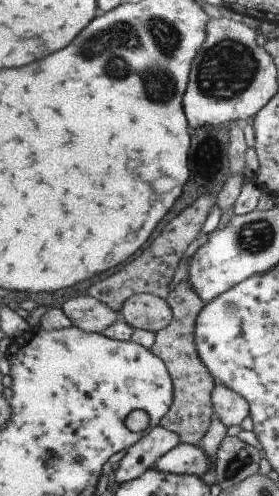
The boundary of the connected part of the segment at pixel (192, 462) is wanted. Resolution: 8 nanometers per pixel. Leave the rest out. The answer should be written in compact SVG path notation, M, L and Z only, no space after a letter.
M177 443L153 464L155 470L165 474L187 474L202 476L215 466L215 459L209 457L202 448L189 443Z

